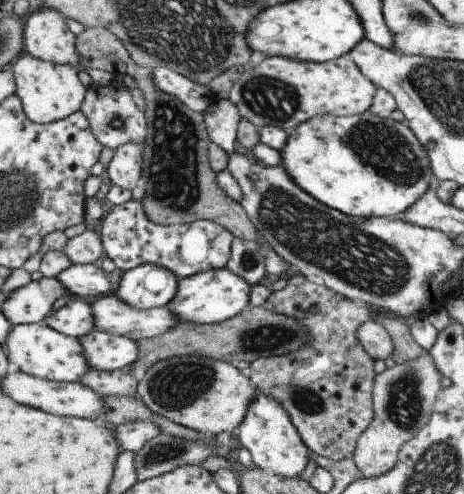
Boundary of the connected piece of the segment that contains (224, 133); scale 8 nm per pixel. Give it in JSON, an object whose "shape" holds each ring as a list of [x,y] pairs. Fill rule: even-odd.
{"shape":[[[217,99],[204,113],[212,142],[222,148],[230,159],[240,148],[238,126],[242,116],[231,99]]]}

